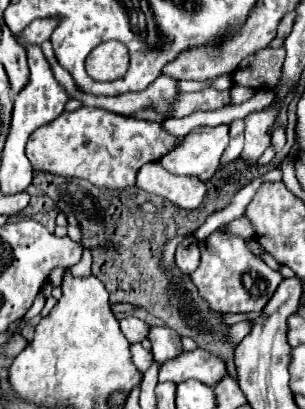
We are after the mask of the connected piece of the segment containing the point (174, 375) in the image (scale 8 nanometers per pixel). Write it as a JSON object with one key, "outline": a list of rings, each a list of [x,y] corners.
{"outline":[[[202,348],[194,352],[184,352],[180,360],[170,360],[168,364],[162,364],[158,370],[158,382],[172,380],[178,384],[178,380],[200,380],[206,386],[216,386],[226,376],[226,362]]]}

